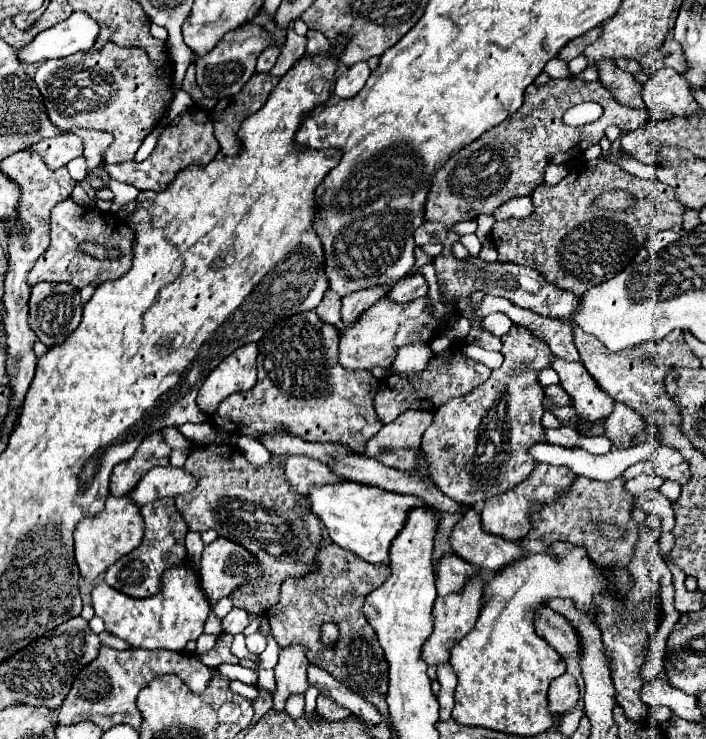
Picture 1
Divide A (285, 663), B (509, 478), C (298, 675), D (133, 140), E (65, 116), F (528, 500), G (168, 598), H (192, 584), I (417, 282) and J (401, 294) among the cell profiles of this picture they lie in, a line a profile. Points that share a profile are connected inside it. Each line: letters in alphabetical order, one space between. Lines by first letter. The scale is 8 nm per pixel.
A C
B
D E
F
G H
I J

